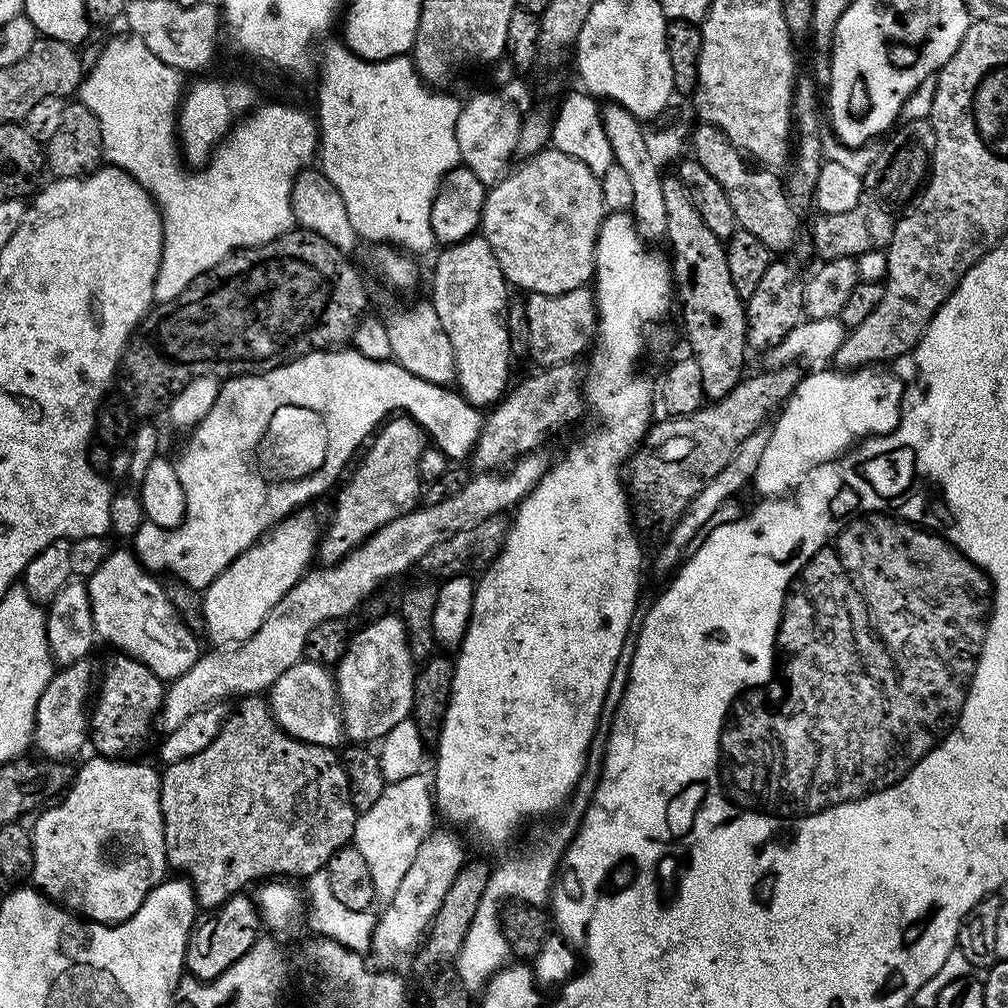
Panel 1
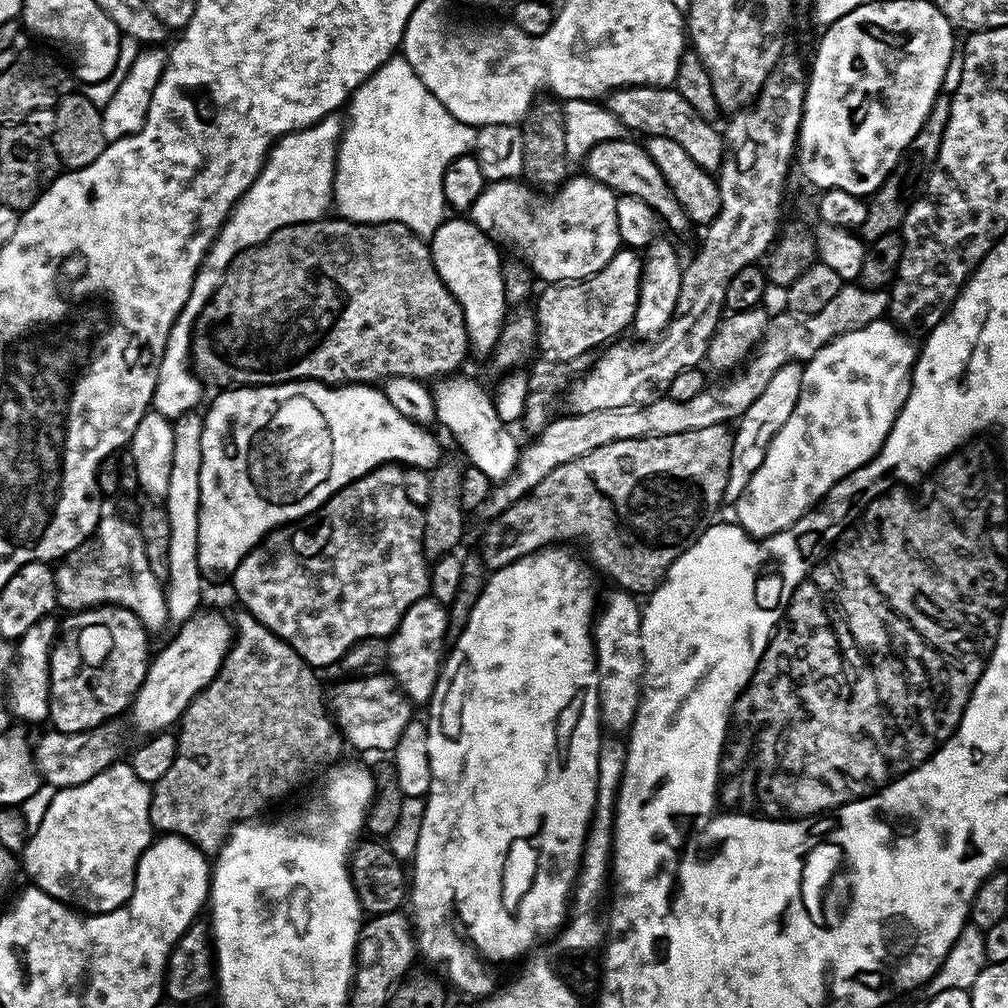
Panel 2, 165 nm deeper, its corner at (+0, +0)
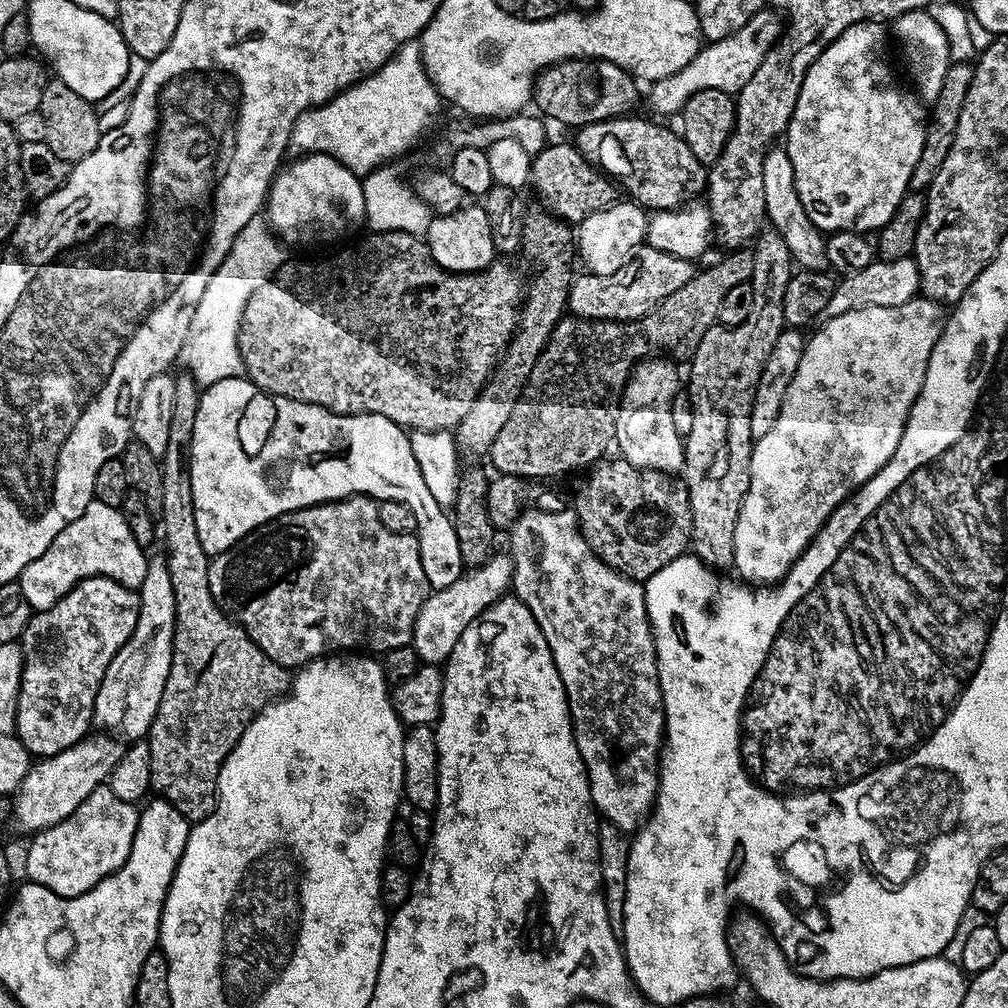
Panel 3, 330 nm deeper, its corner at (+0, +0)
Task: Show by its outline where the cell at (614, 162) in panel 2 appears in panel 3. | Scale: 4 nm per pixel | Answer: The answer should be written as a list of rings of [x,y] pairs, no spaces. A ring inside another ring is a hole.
[[[575,143],[545,144],[538,155],[532,157],[531,191],[540,195],[547,211],[553,216],[560,217],[569,225],[578,226],[582,221],[598,210],[617,203],[618,185],[611,176],[605,174],[597,165],[592,164],[580,153]]]

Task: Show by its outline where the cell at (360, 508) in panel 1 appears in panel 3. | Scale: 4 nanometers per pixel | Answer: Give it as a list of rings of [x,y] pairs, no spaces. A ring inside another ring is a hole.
[[[347,496],[344,500],[330,500],[326,504],[299,508],[297,512],[287,512],[278,518],[267,520],[261,528],[247,532],[238,543],[230,546],[225,552],[219,552],[217,556],[211,557],[208,577],[210,594],[214,602],[243,628],[244,633],[270,659],[289,670],[306,665],[311,660],[319,660],[329,654],[339,653],[341,650],[367,650],[372,654],[380,654],[376,652],[392,652],[395,648],[407,649],[412,642],[416,615],[418,610],[422,610],[424,599],[429,596],[430,589],[426,582],[426,573],[422,570],[419,539],[411,532],[386,530],[386,526],[382,526],[382,518],[378,518],[379,509],[379,503],[370,496]]]

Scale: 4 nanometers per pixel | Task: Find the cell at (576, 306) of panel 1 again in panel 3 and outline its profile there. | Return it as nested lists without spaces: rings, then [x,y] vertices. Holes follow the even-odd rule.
[[[644,246],[614,274],[577,275],[568,287],[567,311],[581,320],[637,320],[658,307],[674,290],[682,290],[698,271],[697,265],[683,256],[666,254]]]

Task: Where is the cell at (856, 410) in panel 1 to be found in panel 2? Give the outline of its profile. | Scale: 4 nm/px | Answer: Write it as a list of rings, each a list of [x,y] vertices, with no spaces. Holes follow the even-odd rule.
[[[875,320],[834,338],[806,361],[802,394],[798,398],[798,406],[794,406],[794,414],[790,414],[790,418],[786,418],[786,426],[774,434],[774,442],[770,442],[766,458],[762,458],[762,466],[754,470],[750,486],[746,486],[734,502],[735,523],[748,535],[763,538],[794,526],[794,522],[812,511],[843,476],[849,476],[854,470],[869,464],[880,453],[880,447],[890,434],[896,415],[904,406],[904,397],[912,386],[910,369],[916,365],[918,348],[903,335],[907,336],[891,320]]]

